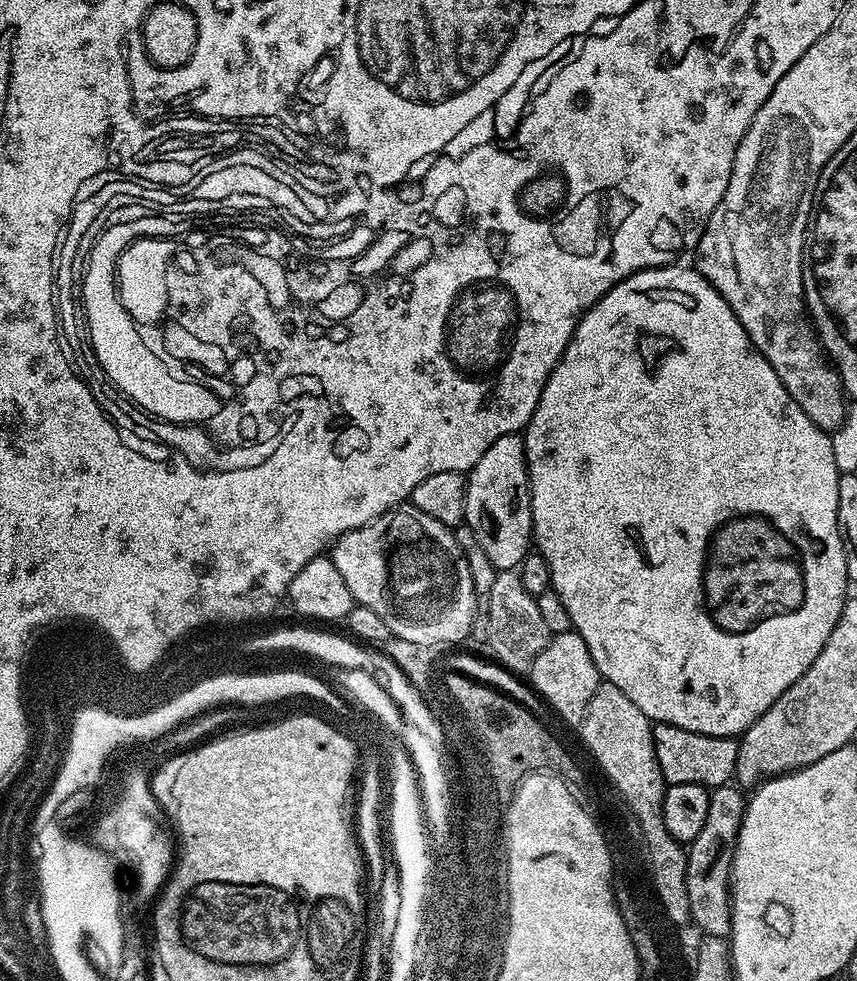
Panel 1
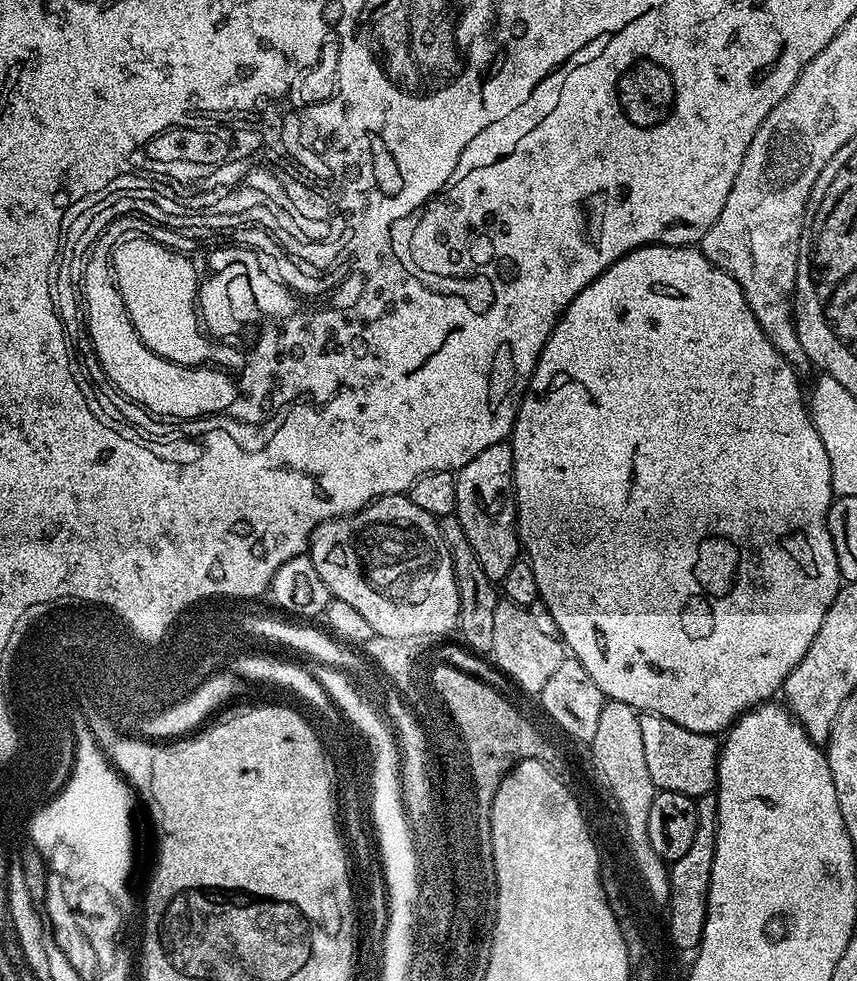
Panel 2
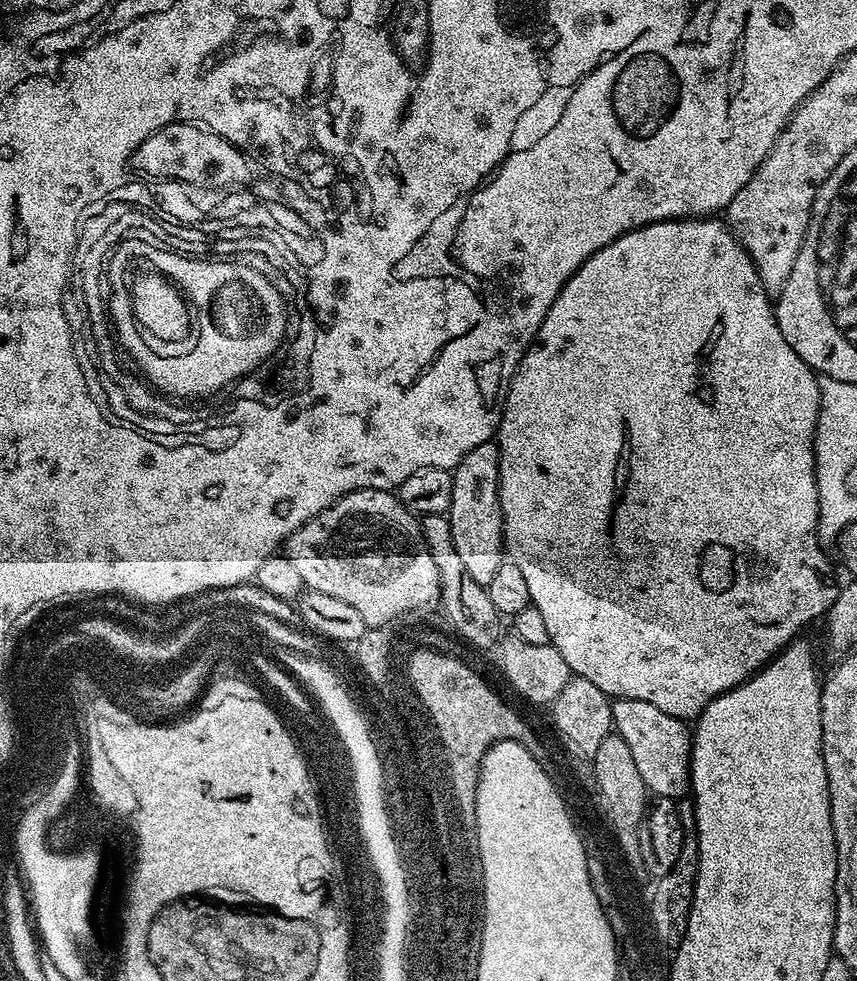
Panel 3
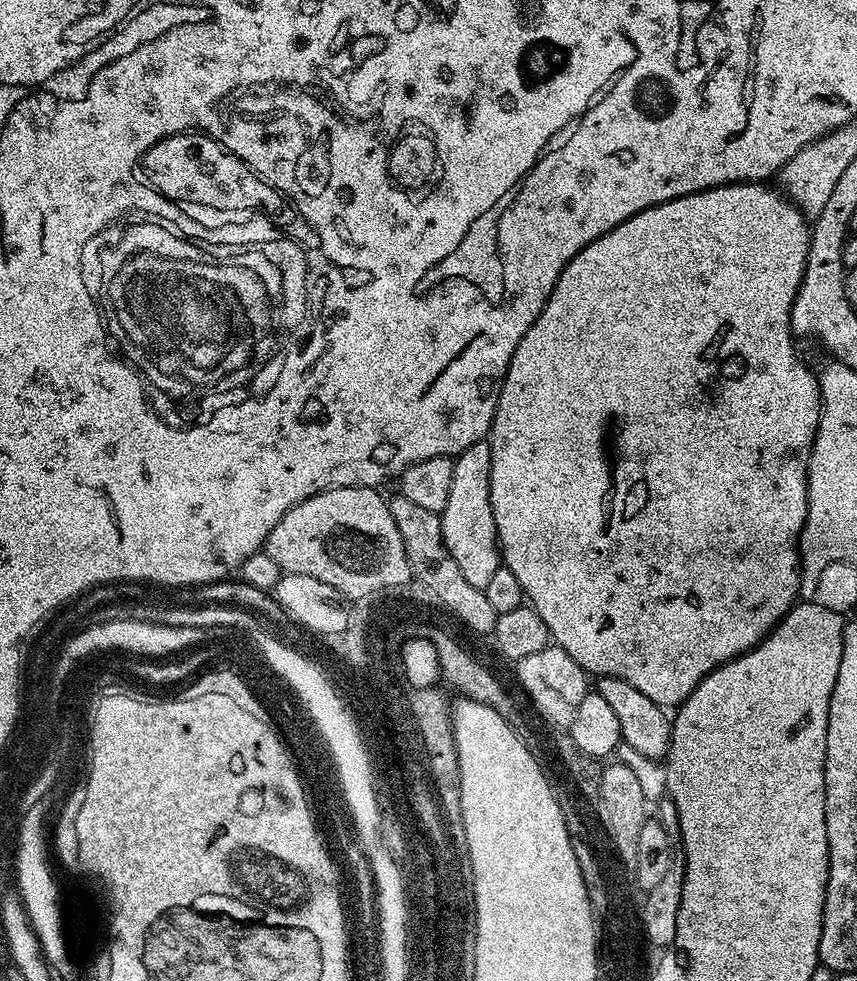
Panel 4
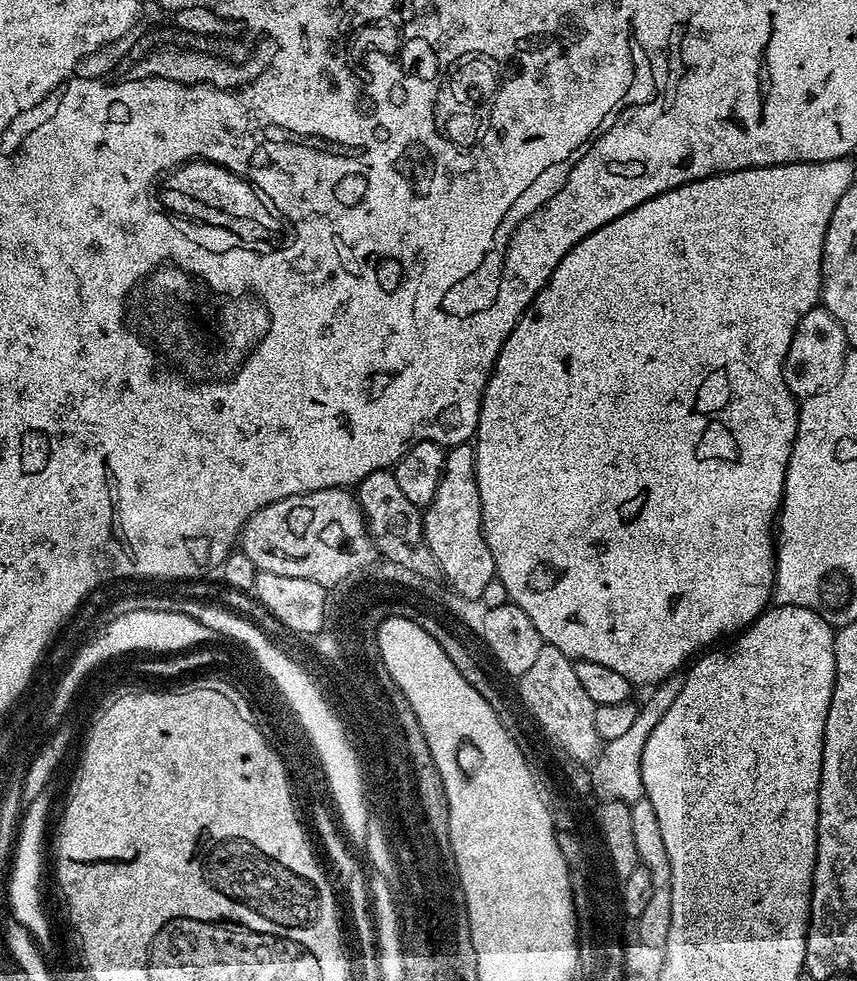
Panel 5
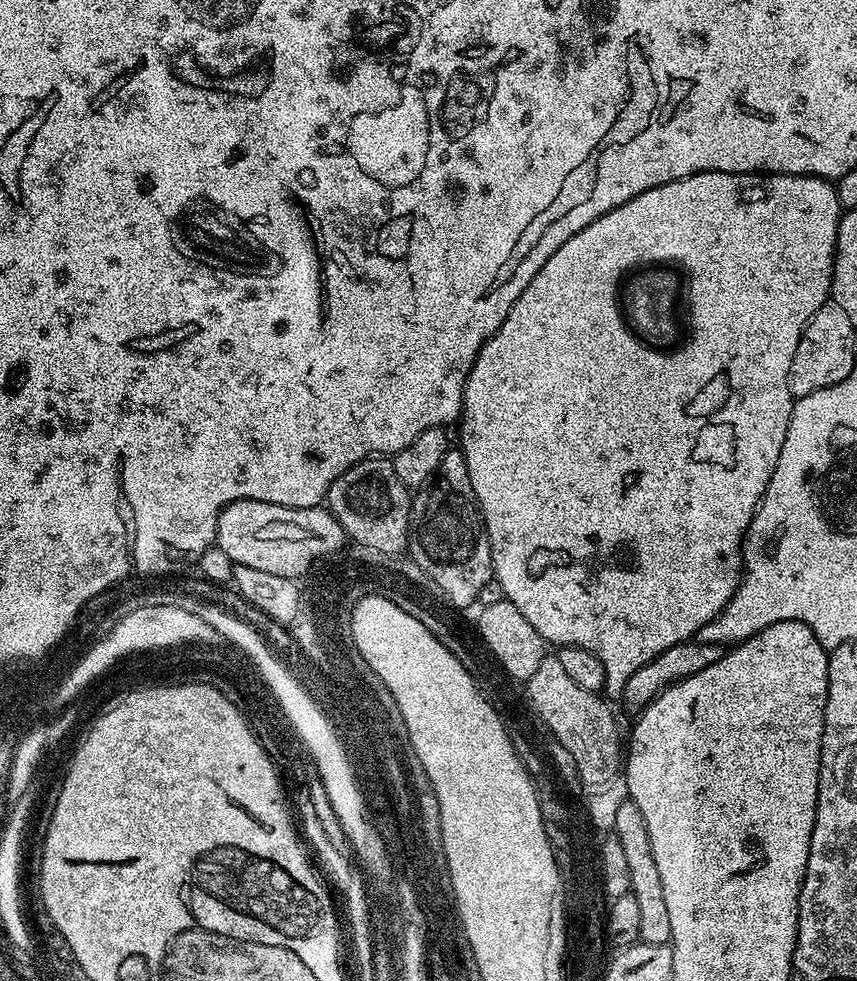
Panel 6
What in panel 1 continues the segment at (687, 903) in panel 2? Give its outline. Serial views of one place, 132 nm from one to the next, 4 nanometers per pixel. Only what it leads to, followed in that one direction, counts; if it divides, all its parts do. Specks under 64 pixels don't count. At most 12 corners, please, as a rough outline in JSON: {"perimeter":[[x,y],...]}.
{"perimeter":[[711,789],[687,845],[686,898],[704,936],[732,930],[732,859],[745,793]]}

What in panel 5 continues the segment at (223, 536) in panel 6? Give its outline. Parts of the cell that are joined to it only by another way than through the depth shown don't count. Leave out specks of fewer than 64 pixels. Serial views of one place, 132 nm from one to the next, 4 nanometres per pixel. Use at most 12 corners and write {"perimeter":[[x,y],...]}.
{"perimeter":[[348,488],[260,508],[238,548],[261,572],[343,585],[378,560]]}

